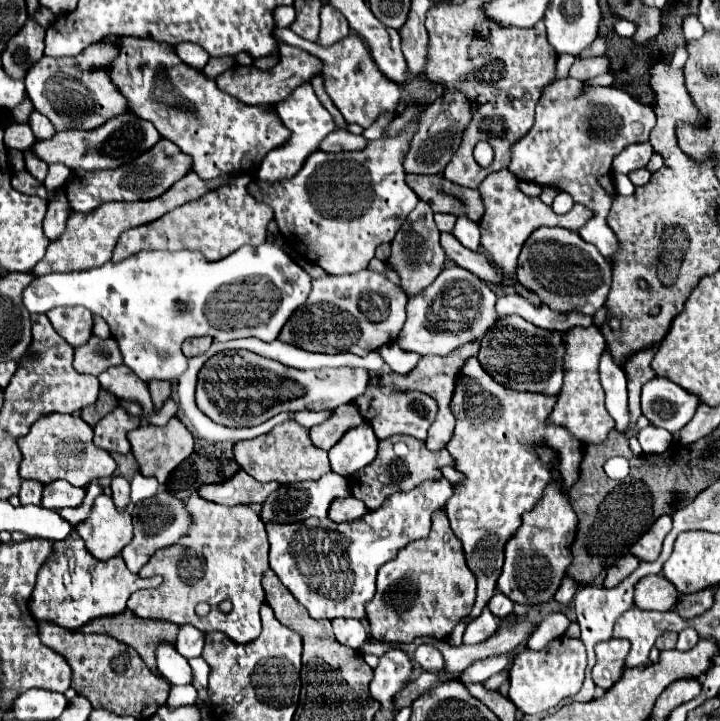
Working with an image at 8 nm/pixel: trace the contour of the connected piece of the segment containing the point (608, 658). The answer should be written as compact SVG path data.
M611 638L595 646L597 664L593 666L593 680L599 688L609 690L623 674L623 664L629 654L629 642Z

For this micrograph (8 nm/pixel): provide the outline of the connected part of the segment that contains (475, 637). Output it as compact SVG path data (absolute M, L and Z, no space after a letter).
M483 608L483 612L467 624L463 644L479 644L483 640L489 640L497 632L497 628L497 618L491 614L489 608Z

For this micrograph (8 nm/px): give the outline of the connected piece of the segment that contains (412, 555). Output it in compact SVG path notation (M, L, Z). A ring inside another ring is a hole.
M439 510L433 514L433 526L427 538L407 544L405 548L399 550L397 558L389 560L379 568L377 592L373 600L365 604L365 612L375 640L389 644L399 644L399 642L411 644L417 638L427 638L427 636L445 638L447 634L451 634L451 630L459 620L469 616L473 604L475 604L475 576L465 564L463 548L459 544L459 538L451 532L445 512Z

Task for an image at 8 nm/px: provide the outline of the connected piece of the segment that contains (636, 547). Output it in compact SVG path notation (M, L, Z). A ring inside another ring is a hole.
M661 516L651 528L649 532L645 532L631 548L631 554L635 554L639 560L657 560L659 552L661 552L661 544L667 536L667 532L671 532L671 518L669 516Z

